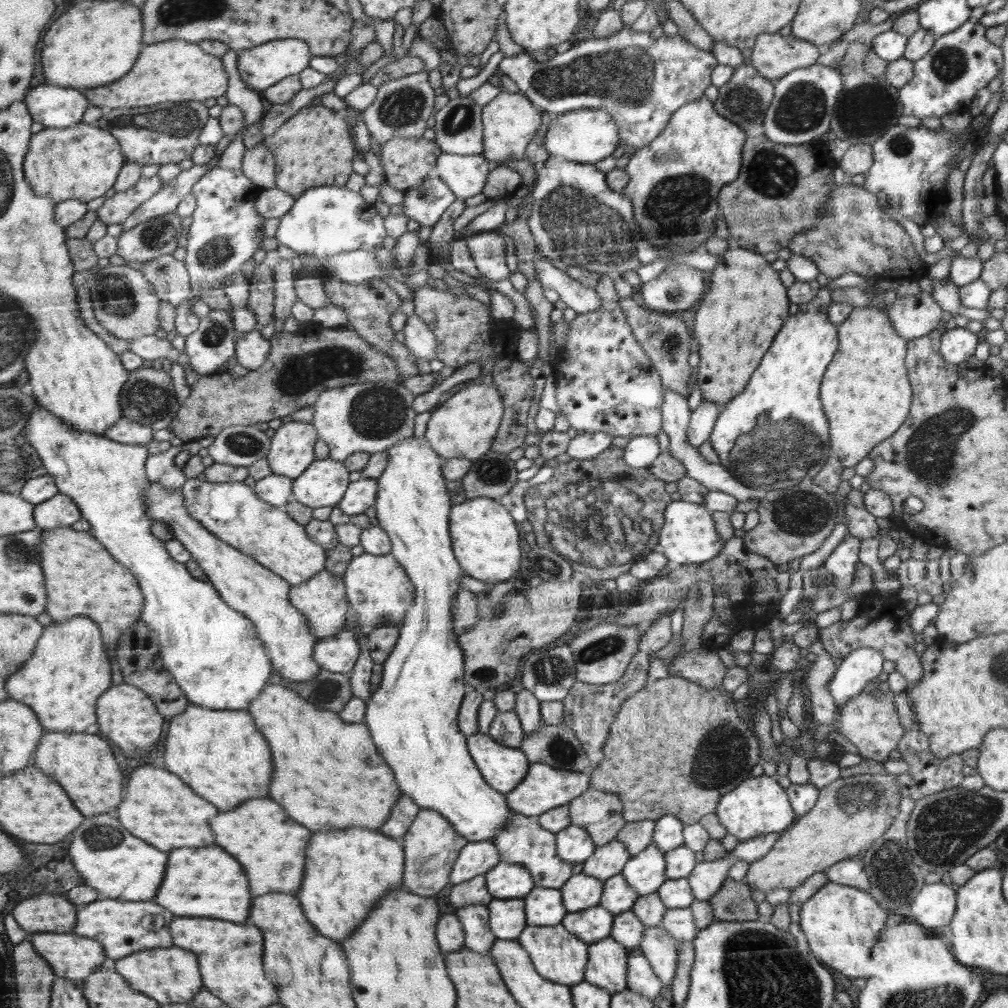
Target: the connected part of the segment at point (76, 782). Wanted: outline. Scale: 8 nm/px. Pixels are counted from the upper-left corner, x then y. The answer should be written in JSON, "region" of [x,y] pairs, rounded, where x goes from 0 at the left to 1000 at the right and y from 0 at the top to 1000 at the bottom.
{"region":[[[50,726],[48,730],[44,730],[40,746],[36,746],[36,756],[44,766],[48,766],[52,772],[60,774],[63,782],[67,782],[67,788],[71,790],[71,794],[75,794],[75,800],[85,810],[111,806],[123,796],[125,770],[115,754],[111,740],[95,728]]]}

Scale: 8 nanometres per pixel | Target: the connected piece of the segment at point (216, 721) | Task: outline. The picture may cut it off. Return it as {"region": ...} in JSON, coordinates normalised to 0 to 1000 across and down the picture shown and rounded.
{"region":[[[189,698],[187,705],[172,712],[169,717],[164,740],[164,756],[167,762],[177,770],[183,770],[198,790],[210,794],[220,804],[232,804],[236,798],[243,797],[246,792],[262,792],[266,790],[266,778],[270,770],[270,752],[264,732],[253,718],[253,713],[242,703],[241,705],[219,705],[213,702]]]}

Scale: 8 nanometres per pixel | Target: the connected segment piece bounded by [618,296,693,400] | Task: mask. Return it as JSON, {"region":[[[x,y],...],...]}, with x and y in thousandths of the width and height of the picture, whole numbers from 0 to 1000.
{"region":[[[614,294],[613,303],[621,313],[621,318],[628,327],[627,332],[647,359],[647,364],[651,365],[656,376],[656,383],[661,389],[669,388],[670,391],[682,397],[686,391],[683,377],[688,369],[684,361],[686,329],[675,312],[650,310],[633,303],[627,295],[621,294]]]}

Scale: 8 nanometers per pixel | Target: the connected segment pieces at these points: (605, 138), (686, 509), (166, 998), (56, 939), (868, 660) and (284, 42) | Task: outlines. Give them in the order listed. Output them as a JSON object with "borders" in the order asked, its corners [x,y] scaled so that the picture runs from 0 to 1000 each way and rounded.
{"borders":[[[[574,107],[559,114],[552,114],[546,122],[540,136],[540,146],[544,148],[546,156],[556,156],[569,161],[594,161],[605,155],[607,149],[613,147],[614,126],[606,117],[606,112],[599,108]]],[[[667,497],[659,508],[659,522],[655,526],[655,540],[658,549],[670,563],[679,560],[700,559],[708,555],[716,544],[714,532],[710,528],[707,512],[698,501],[688,500],[686,497]]],[[[177,938],[137,943],[116,953],[115,960],[135,982],[154,989],[161,997],[190,996],[194,987],[203,980],[197,948],[190,942]]],[[[35,926],[29,929],[36,942],[52,956],[58,969],[83,976],[89,967],[102,959],[106,942],[97,933],[77,926]]],[[[851,643],[839,650],[830,660],[821,685],[830,699],[836,699],[855,688],[863,677],[872,674],[879,653],[873,644]]],[[[293,38],[271,40],[256,47],[242,49],[236,52],[236,73],[251,90],[264,90],[285,75],[296,74],[305,69],[310,52],[302,40]]]]}

